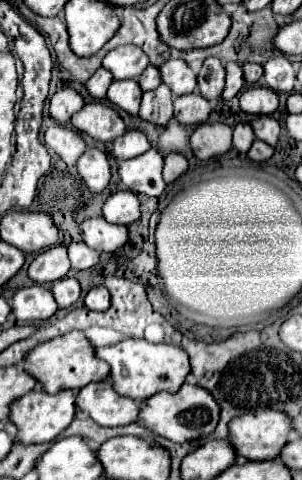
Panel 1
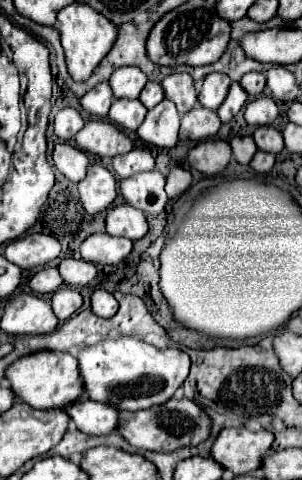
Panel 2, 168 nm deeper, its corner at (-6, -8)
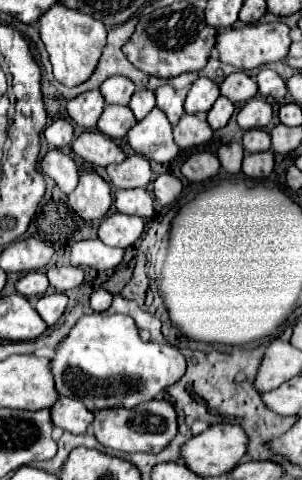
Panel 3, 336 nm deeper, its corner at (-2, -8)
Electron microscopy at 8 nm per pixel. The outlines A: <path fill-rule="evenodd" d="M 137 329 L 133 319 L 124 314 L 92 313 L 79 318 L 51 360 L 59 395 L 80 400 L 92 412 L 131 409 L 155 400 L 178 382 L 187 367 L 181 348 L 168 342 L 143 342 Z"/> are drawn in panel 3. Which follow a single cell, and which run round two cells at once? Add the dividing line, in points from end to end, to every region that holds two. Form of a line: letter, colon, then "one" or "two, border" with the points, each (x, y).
A: one

